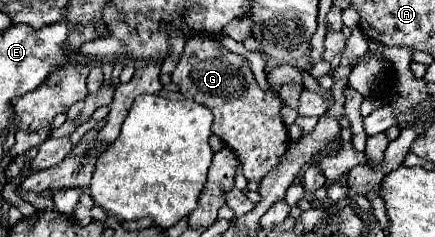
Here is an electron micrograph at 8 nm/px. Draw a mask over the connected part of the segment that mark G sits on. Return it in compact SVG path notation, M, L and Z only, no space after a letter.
M191 37L185 43L183 57L171 73L171 79L179 85L181 93L205 105L213 113L211 131L237 153L247 179L263 179L281 161L289 145L287 127L279 113L281 101L275 93L263 91L255 83L245 57L227 51L215 39Z

